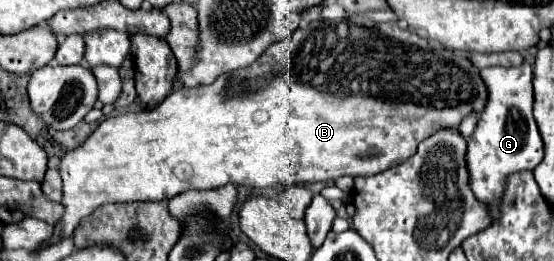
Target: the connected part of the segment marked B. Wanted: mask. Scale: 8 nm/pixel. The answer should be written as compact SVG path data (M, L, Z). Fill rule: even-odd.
M351 16L345 20L329 22L329 20L315 20L309 24L301 24L289 38L273 42L251 66L237 68L233 72L221 74L213 84L209 86L193 86L193 88L179 88L171 92L157 108L141 110L137 114L123 114L123 116L109 116L99 124L99 128L87 138L83 146L79 146L73 152L67 152L61 160L61 178L63 178L63 206L65 214L55 224L55 238L69 238L73 236L73 230L77 224L91 216L95 208L109 204L109 202L133 202L133 200L169 200L185 190L191 188L219 188L225 184L237 184L237 186L251 186L251 188L269 188L269 186L295 186L305 182L323 182L323 180L335 180L339 176L373 176L389 166L397 166L411 158L417 152L417 144L429 138L431 134L439 130L451 130L459 128L461 120L471 114L481 114L481 110L487 104L487 86L483 78L479 76L479 70L463 56L453 58L449 50L435 50L429 46L427 40L417 36L415 32L399 28L397 22L385 22L377 24L373 20L365 20L361 16Z

